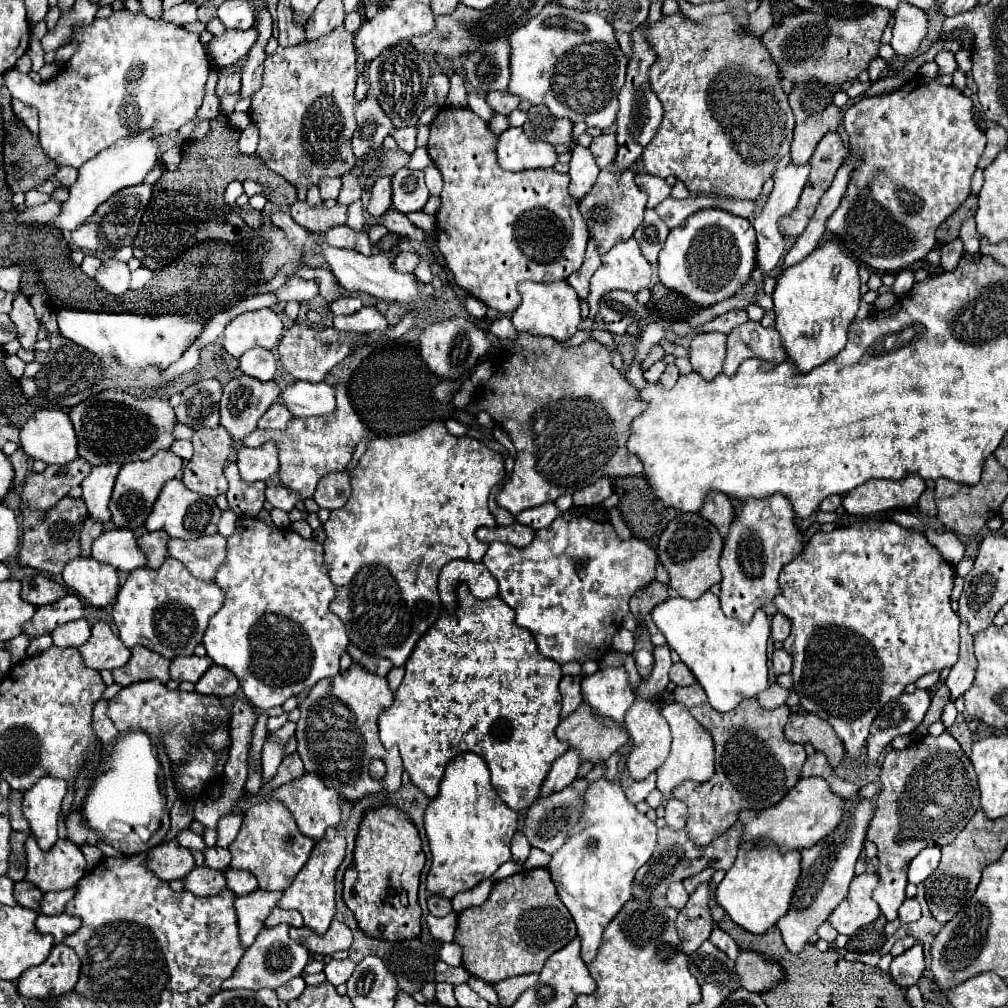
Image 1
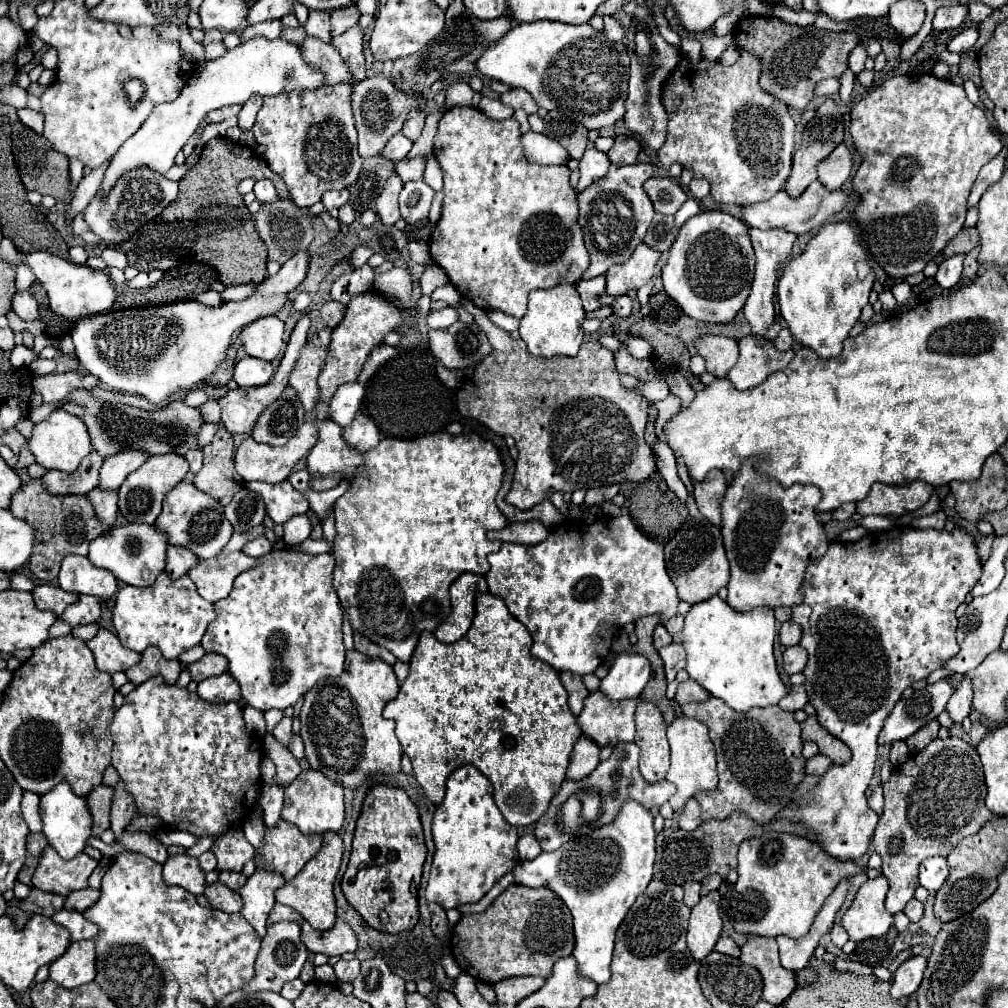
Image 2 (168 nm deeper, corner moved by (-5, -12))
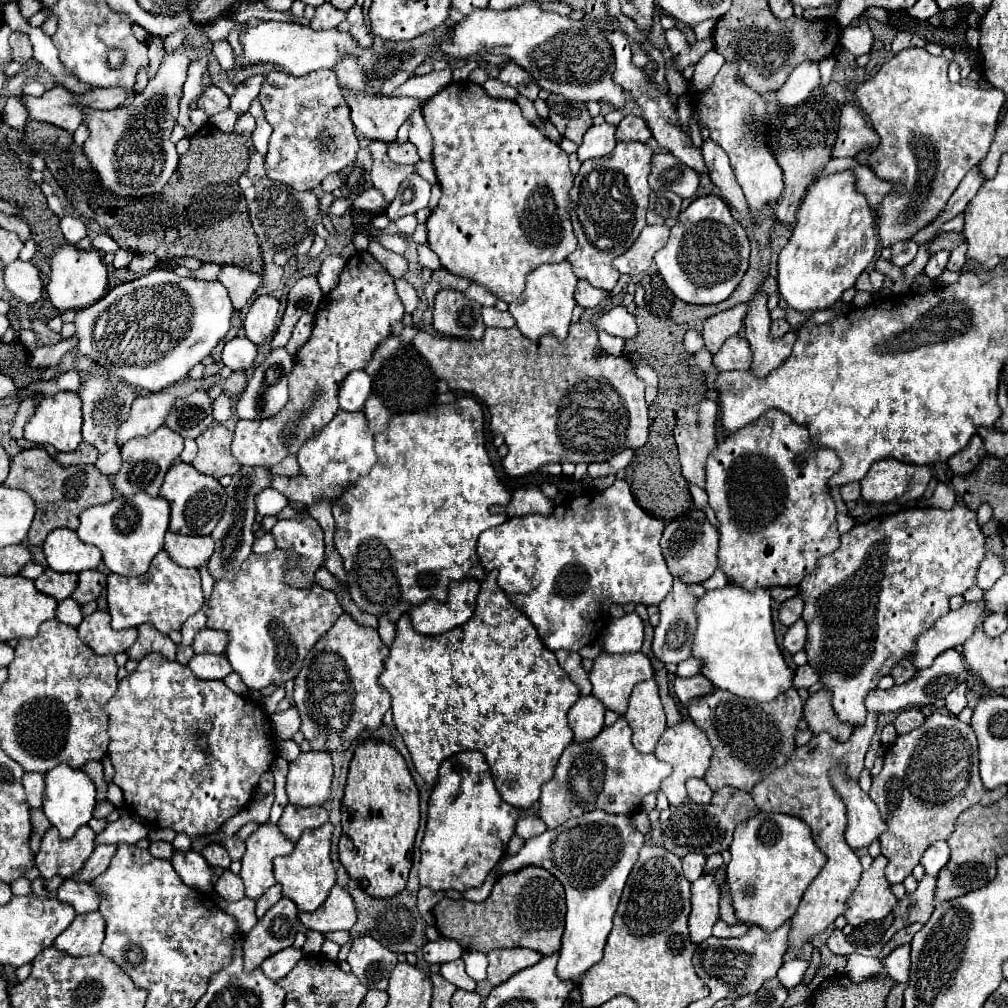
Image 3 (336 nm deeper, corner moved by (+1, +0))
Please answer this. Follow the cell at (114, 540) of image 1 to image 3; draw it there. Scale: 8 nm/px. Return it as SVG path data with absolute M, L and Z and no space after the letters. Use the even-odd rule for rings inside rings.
M145 492L129 498L117 496L101 506L91 506L81 512L79 520L79 538L101 550L103 562L111 572L121 576L141 576L149 570L151 560L163 548L163 536L169 526L169 502L161 496L153 498Z

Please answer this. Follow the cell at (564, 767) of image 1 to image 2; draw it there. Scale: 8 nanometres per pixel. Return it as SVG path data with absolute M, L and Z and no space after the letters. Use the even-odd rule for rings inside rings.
M579 738L567 768L567 780L583 780L599 764L599 746L587 738Z

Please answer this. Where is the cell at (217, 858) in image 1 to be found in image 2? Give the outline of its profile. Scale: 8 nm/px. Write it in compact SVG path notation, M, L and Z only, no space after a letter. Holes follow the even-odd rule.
M231 828L211 850L217 856L217 872L241 872L245 862L255 856L255 848L245 840L241 828Z

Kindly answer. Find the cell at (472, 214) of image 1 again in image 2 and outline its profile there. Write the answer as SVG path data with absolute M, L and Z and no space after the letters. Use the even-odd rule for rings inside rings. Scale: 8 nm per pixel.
M451 108L443 114L443 118L439 120L439 130L435 136L435 148L433 148L433 156L437 158L437 162L441 164L443 170L443 178L445 178L445 186L443 186L443 212L441 218L429 238L429 254L433 258L435 264L439 264L445 274L451 278L451 282L455 284L455 288L469 298L475 306L483 308L483 310L501 310L509 316L515 318L523 318L525 310L527 310L527 296L531 290L537 288L553 288L557 284L577 284L581 280L583 270L587 270L589 266L589 254L583 246L583 234L577 226L577 194L569 184L569 168L567 166L537 166L525 160L523 152L521 152L521 144L519 144L519 124L509 118L503 122L495 122L489 120L483 112L479 112L477 108Z

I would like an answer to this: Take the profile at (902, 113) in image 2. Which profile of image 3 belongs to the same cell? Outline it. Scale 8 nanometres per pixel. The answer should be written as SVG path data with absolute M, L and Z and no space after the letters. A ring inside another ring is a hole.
M907 48L857 88L855 102L881 136L879 146L869 156L869 166L879 178L897 182L897 190L877 210L881 244L891 246L899 240L911 240L915 232L933 222L967 170L985 156L1005 94L997 88L953 84L947 78L943 56L931 56L923 48Z

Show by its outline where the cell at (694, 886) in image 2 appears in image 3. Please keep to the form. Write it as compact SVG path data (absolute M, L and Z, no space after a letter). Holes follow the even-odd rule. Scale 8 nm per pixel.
M691 852L687 856L683 856L683 874L689 882L695 882L701 874L703 874L703 866L705 866L705 856Z

